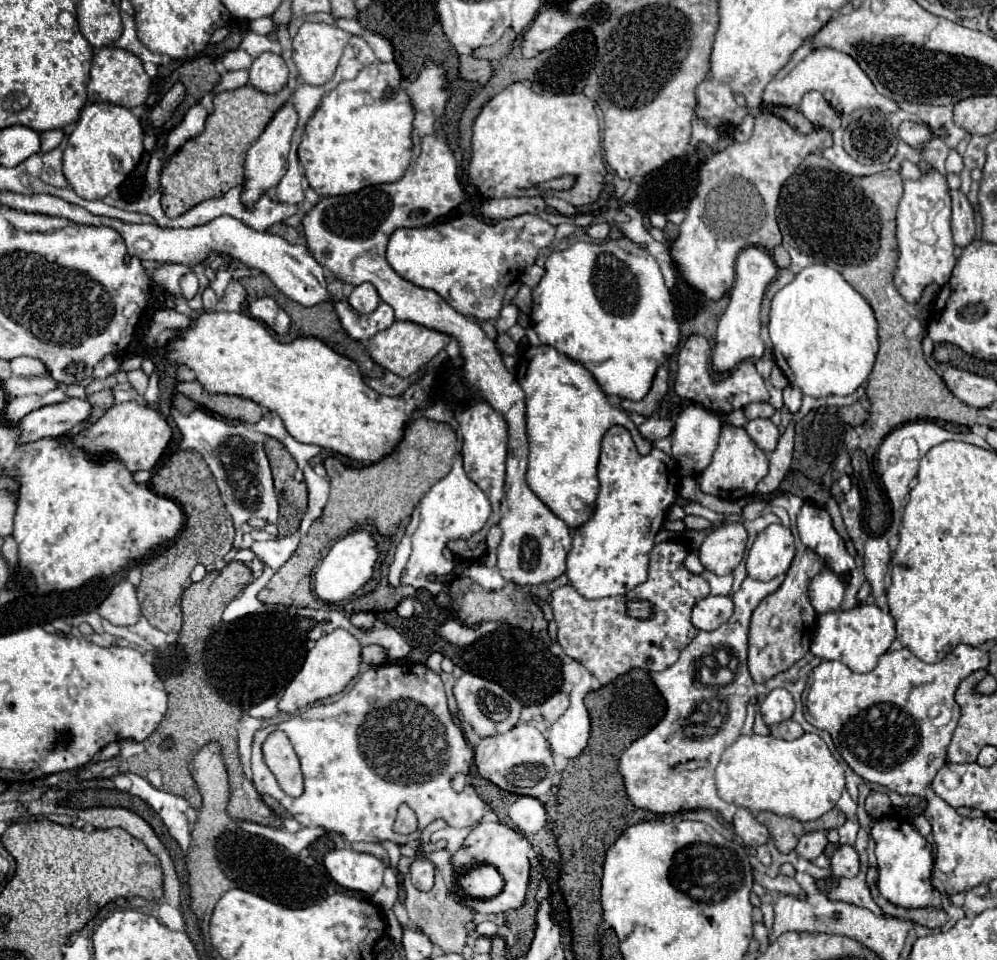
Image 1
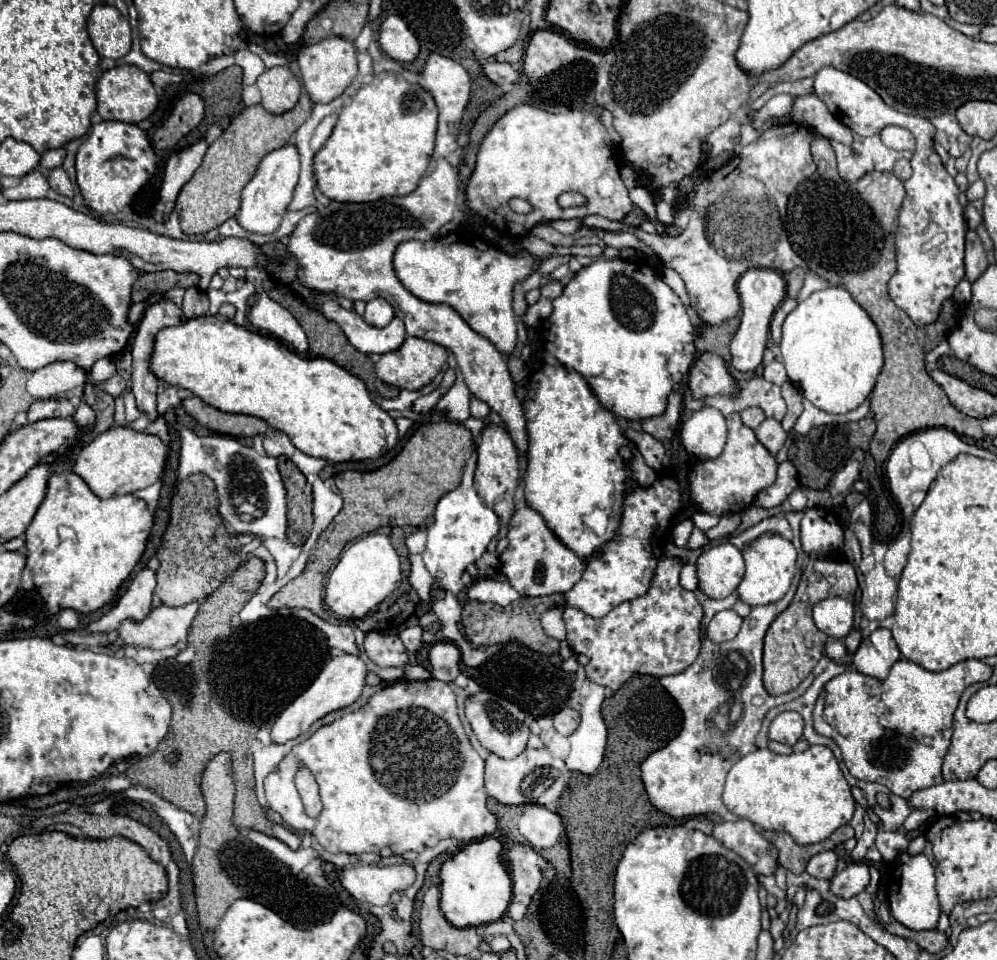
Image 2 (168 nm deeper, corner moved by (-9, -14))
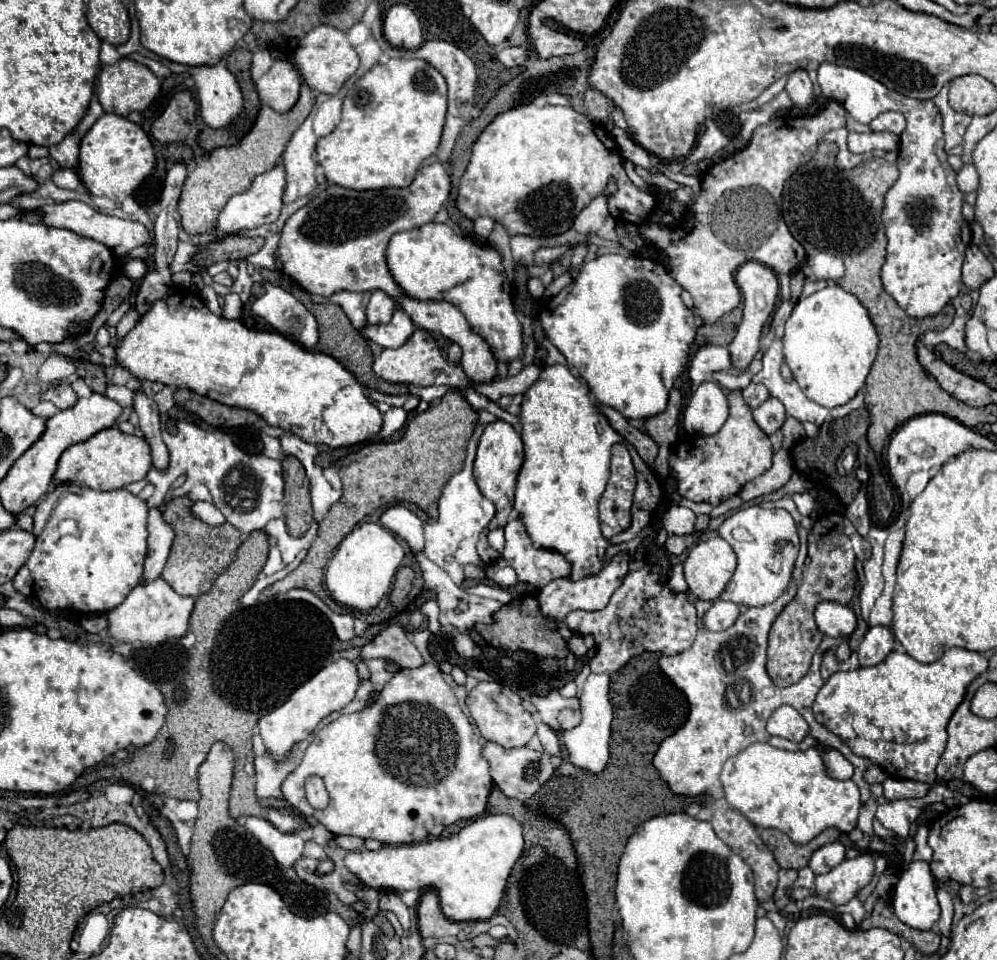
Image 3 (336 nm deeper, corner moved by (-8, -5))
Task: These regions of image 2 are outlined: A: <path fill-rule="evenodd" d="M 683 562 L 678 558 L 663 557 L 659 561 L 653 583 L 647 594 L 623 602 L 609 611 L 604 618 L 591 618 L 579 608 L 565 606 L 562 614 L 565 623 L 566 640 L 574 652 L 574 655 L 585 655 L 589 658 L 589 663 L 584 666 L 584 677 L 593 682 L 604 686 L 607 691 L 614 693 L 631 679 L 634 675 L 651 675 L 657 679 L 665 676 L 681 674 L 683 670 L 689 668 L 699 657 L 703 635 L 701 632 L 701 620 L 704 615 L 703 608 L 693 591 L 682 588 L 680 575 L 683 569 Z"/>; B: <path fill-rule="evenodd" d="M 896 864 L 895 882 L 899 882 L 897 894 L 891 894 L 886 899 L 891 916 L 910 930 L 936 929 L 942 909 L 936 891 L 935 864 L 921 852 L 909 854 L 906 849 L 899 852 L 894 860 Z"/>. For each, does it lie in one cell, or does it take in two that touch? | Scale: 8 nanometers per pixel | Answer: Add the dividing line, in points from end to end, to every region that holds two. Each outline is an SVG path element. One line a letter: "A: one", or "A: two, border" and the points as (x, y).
A: one
B: one

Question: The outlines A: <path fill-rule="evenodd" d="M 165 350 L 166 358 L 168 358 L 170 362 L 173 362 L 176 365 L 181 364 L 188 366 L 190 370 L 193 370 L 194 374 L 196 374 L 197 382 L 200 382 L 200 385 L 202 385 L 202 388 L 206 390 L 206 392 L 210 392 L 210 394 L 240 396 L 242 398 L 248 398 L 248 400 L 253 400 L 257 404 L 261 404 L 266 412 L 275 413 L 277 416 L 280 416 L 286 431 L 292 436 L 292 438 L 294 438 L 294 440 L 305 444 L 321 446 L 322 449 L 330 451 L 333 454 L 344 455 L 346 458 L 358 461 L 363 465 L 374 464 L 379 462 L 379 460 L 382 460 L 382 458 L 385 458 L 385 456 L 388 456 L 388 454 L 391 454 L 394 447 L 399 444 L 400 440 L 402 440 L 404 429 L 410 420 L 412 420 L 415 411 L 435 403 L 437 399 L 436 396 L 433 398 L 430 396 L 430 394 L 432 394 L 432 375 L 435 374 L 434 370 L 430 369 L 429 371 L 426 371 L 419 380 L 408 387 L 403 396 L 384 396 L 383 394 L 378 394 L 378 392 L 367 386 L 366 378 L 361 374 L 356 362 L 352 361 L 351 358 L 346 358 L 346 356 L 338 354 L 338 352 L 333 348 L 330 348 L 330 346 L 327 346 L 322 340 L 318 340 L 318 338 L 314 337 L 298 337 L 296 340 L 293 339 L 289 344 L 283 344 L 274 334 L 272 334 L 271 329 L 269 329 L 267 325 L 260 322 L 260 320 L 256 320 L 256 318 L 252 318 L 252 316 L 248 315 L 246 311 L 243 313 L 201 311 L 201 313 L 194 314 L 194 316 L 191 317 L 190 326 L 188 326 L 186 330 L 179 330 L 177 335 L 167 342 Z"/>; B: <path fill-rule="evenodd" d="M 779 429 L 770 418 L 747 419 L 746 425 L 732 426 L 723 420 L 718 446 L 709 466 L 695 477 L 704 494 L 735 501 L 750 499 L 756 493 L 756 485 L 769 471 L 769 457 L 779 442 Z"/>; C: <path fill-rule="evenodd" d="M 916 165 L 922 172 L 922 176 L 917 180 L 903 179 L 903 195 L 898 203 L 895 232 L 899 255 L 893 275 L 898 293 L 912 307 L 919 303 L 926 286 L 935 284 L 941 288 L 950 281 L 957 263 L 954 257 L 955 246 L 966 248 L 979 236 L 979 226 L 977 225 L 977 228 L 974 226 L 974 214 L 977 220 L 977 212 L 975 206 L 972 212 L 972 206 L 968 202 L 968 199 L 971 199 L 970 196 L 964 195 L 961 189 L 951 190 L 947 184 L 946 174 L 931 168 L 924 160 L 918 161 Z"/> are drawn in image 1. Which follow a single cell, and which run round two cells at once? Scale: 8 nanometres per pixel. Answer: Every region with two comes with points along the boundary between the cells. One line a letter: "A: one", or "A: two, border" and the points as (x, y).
A: one
B: two, border (744, 427), (749, 437), (767, 454)
C: two, border (951, 190), (950, 231), (955, 245)

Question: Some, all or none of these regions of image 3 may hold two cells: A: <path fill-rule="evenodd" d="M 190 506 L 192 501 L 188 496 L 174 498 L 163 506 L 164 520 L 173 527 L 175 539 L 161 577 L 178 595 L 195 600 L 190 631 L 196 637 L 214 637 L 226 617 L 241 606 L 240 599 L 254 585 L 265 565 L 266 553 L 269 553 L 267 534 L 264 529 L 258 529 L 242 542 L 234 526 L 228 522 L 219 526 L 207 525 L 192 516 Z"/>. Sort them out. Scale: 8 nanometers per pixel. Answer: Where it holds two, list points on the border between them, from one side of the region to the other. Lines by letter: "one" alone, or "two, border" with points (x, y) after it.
A: two, border (243, 542), (235, 551), (235, 555), (228, 566), (213, 581), (210, 588), (194, 599)

